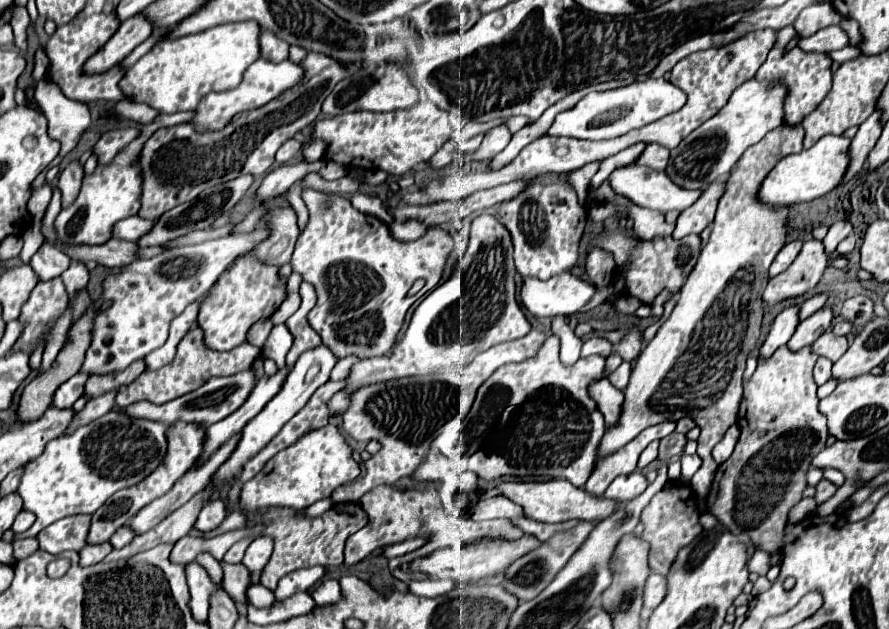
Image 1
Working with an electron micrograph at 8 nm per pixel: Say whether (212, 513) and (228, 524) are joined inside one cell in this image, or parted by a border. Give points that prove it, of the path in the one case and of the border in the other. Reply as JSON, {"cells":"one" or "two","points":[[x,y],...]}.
{"cells":"two","points":[[193,528],[202,533],[210,533],[211,531],[215,530],[221,525],[223,520],[227,517],[227,515]]}

